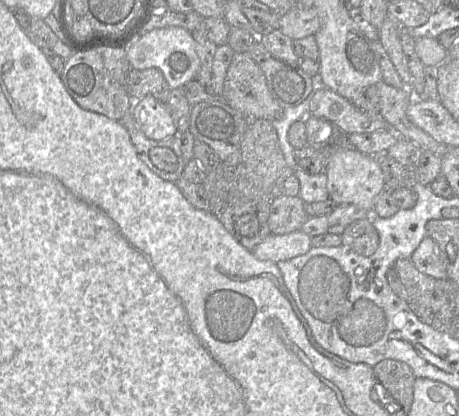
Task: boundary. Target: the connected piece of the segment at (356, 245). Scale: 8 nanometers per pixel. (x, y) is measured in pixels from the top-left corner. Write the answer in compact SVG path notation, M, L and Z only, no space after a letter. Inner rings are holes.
M372 216L352 222L345 228L341 237L342 245L366 257L373 255L380 243L379 234L372 223Z

